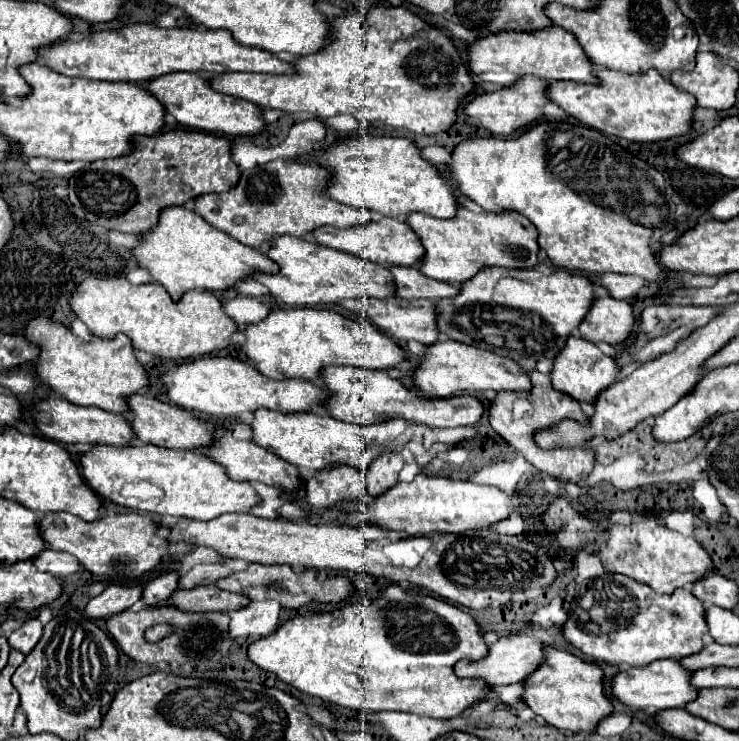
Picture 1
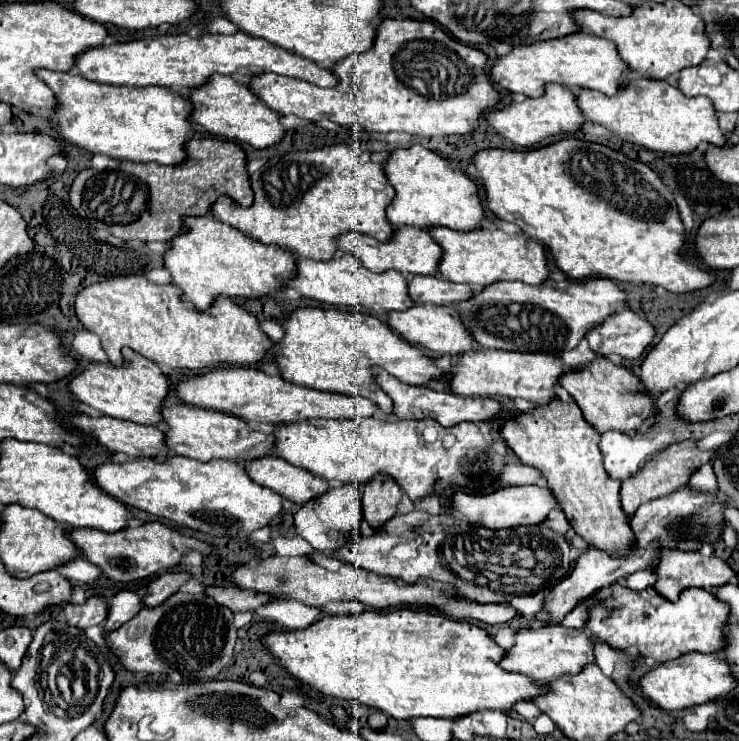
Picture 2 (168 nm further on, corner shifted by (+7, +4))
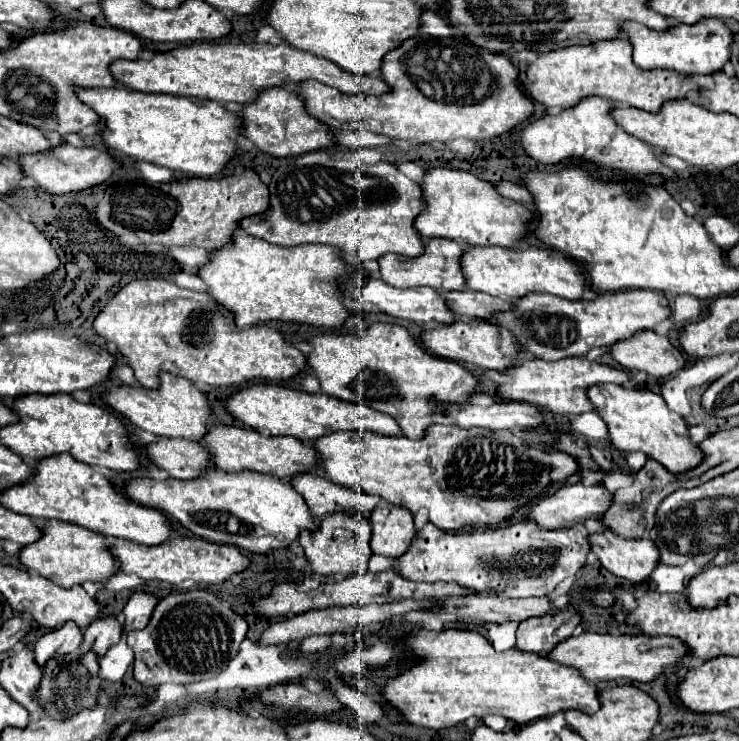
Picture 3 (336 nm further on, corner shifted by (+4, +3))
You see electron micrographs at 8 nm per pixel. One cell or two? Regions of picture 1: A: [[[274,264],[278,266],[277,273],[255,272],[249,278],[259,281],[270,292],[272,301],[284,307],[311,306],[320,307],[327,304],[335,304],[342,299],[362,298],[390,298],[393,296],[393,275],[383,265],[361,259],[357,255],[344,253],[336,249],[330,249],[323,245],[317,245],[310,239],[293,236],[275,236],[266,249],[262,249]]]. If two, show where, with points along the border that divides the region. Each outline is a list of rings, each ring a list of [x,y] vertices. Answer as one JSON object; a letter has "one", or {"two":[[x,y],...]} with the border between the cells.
{"A":"one"}

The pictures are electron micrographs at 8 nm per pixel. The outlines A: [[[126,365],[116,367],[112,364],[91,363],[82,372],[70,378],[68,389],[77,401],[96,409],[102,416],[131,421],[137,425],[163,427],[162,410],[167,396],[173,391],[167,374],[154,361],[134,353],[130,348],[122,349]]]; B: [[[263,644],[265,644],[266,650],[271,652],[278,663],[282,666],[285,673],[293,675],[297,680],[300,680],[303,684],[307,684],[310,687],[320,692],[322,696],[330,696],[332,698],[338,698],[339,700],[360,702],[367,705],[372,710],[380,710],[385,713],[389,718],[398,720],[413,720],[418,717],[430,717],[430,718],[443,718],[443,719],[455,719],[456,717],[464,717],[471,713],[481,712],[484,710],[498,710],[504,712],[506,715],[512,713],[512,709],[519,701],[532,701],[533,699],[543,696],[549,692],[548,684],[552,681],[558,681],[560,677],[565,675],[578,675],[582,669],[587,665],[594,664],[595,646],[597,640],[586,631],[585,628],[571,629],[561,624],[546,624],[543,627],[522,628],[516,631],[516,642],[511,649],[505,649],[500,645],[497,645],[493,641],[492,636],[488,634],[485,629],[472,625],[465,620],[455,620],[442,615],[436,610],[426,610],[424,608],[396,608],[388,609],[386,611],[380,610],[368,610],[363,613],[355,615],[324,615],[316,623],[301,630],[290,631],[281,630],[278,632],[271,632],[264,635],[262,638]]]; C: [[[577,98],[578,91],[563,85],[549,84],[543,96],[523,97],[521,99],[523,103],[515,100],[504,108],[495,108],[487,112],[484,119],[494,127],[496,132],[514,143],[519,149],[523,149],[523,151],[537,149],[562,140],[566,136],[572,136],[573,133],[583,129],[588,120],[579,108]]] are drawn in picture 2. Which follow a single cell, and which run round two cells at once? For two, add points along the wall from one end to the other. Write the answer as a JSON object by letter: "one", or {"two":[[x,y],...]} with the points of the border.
{"A":"one","B":{"two":[[508,650],[498,663],[505,670],[521,672],[526,676],[547,684]]},"C":"one"}

